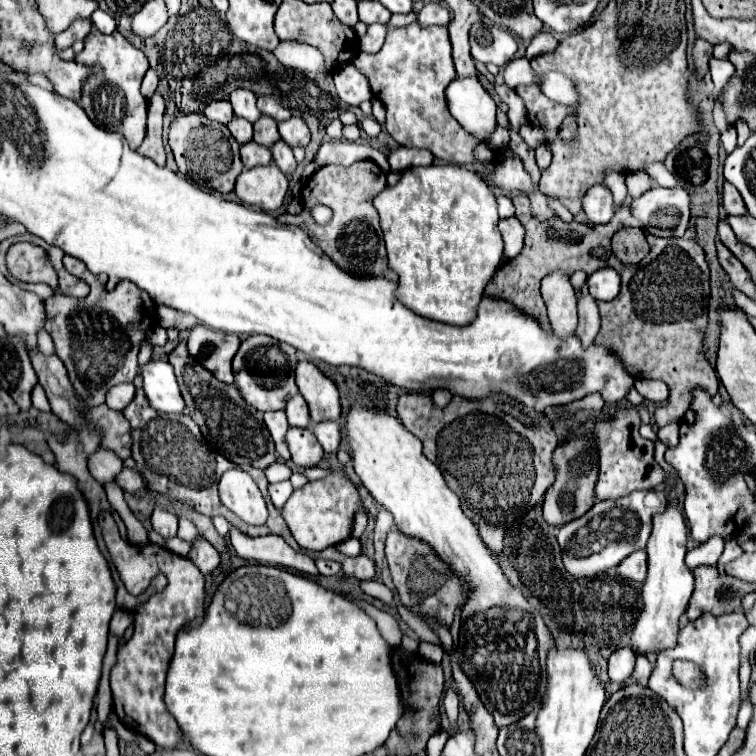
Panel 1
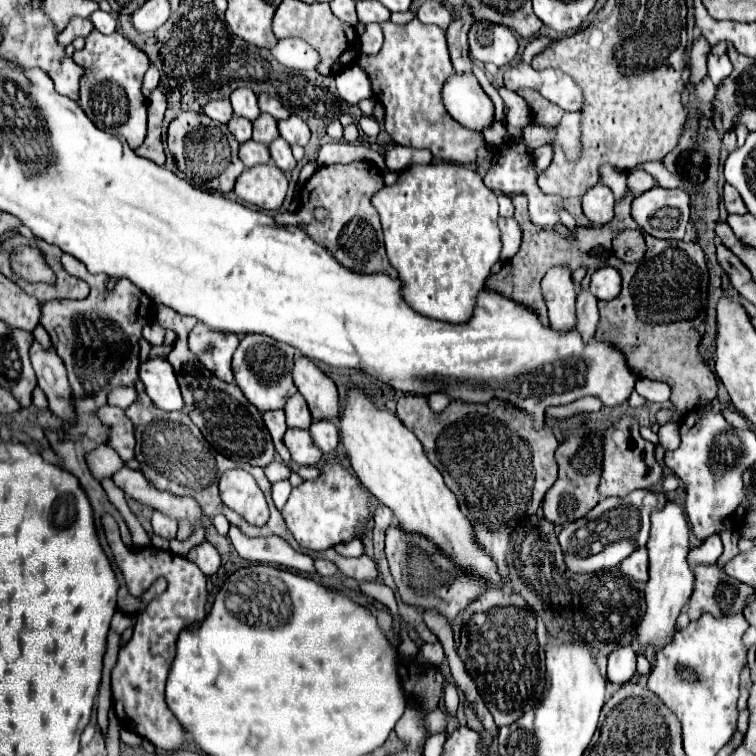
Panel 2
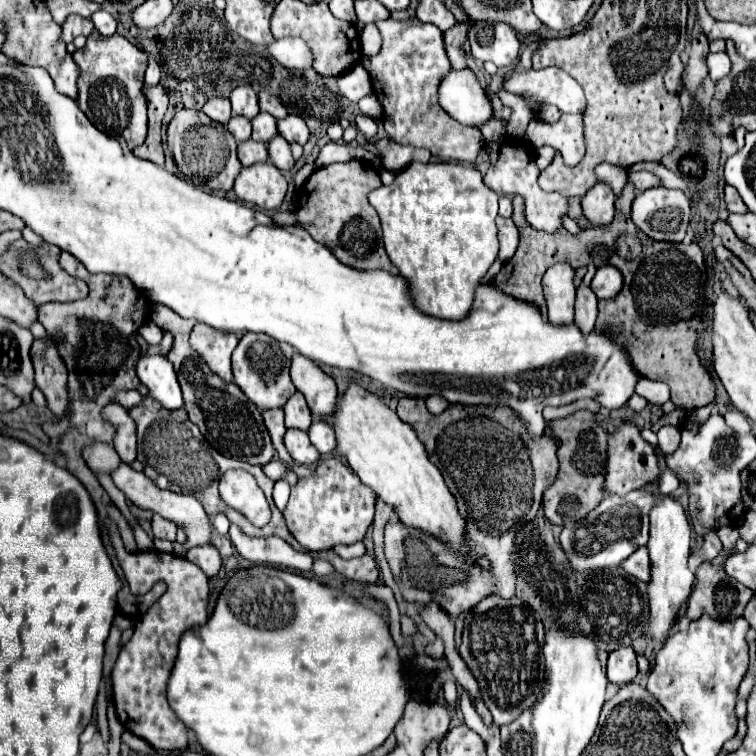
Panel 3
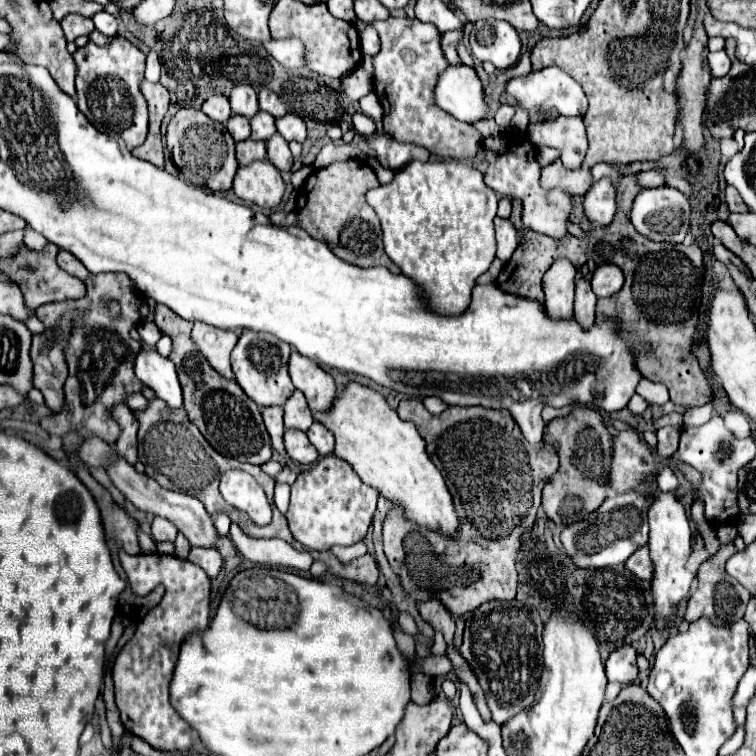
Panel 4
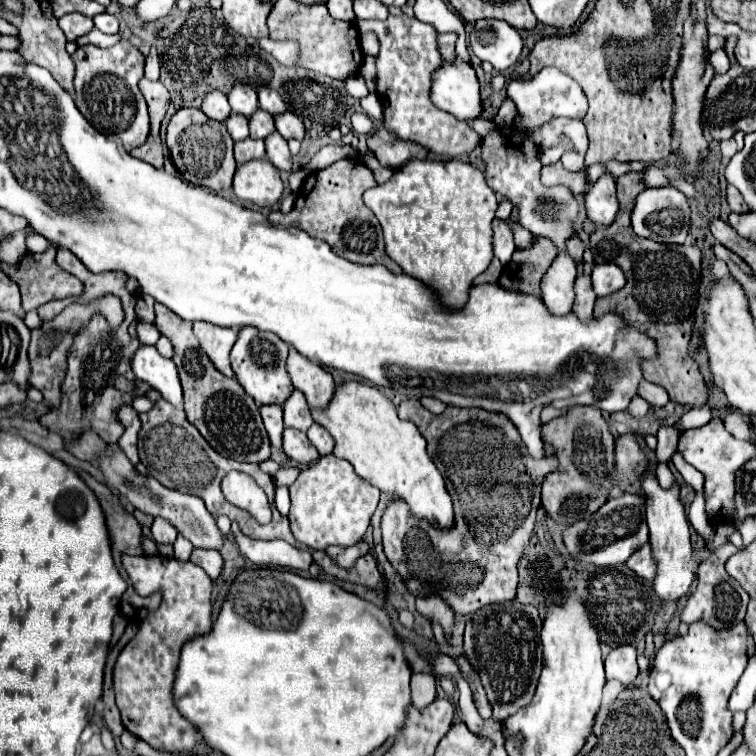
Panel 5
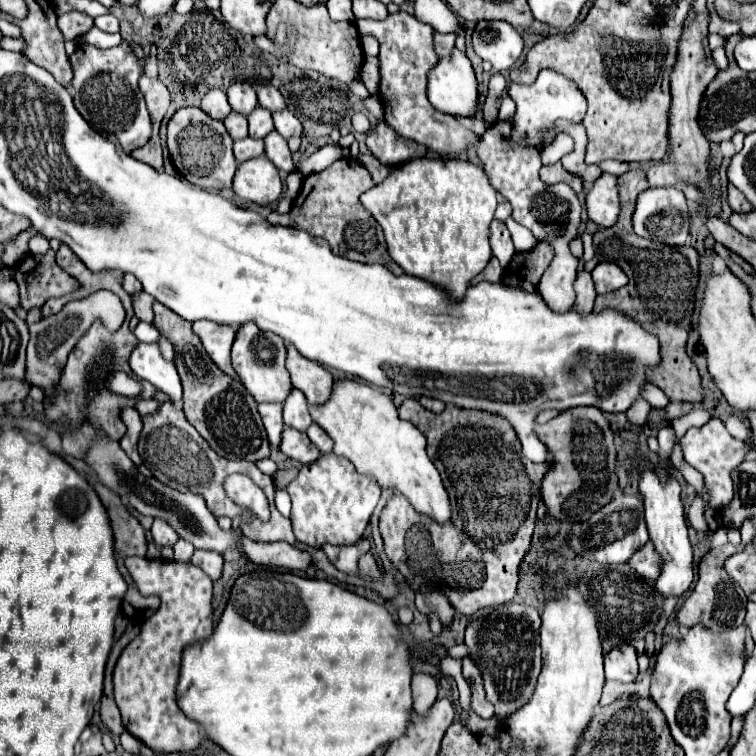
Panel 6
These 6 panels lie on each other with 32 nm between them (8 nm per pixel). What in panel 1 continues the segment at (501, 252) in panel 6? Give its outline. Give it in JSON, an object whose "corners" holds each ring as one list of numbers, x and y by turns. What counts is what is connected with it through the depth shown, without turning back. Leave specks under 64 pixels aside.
{"corners":[[516,218,500,220,498,228,500,228,500,234,504,238,504,254,508,258,518,256,522,252,522,246,524,246,524,226,520,224,520,220,516,220]]}

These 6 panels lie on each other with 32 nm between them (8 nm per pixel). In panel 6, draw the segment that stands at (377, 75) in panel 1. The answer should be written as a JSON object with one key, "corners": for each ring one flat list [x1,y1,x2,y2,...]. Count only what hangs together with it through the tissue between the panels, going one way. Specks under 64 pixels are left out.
{"corners":[[406,12,390,14,386,20,356,20,358,33,372,34,380,38,380,86,378,96,384,106,384,122,394,128,402,138,424,144,440,156,458,156,472,146,478,136,462,126,454,116,444,114,428,102,428,72,438,64,434,50,434,28,420,22]]}

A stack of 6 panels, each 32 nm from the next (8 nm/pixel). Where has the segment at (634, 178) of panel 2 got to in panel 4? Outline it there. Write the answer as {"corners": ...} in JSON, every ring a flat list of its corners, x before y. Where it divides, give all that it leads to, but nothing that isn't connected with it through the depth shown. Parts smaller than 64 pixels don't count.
{"corners":[[650,170,650,172,636,174,636,182,640,184,640,188,656,188,664,184,664,178,656,170]]}

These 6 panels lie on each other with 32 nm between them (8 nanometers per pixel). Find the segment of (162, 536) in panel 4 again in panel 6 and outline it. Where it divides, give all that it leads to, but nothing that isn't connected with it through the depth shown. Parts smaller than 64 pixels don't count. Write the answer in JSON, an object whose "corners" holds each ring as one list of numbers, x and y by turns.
{"corners":[[154,520,150,532,152,532,152,540,158,546,174,546,176,540,178,540,176,530,168,522,164,522,164,520]]}

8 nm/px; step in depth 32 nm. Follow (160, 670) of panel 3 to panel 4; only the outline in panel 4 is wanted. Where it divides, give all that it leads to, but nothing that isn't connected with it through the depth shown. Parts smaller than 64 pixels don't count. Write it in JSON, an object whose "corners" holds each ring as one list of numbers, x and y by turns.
{"corners":[[120,548,120,564,126,566,126,576,132,592,152,592,158,584,166,586,166,594,160,604,154,606,138,624,130,642,120,650,114,668,114,694,120,710,120,720,126,730,146,740,156,750,188,752,192,746,190,726,170,706,168,686,178,660,182,640,196,630,204,630,210,624,210,578,206,572,176,556,166,554,136,554,130,556]]}

